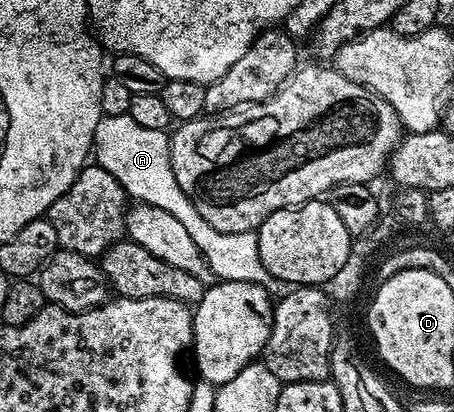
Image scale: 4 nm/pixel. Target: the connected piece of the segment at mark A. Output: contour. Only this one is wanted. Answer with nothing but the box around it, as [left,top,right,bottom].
[92,115,273,286]

